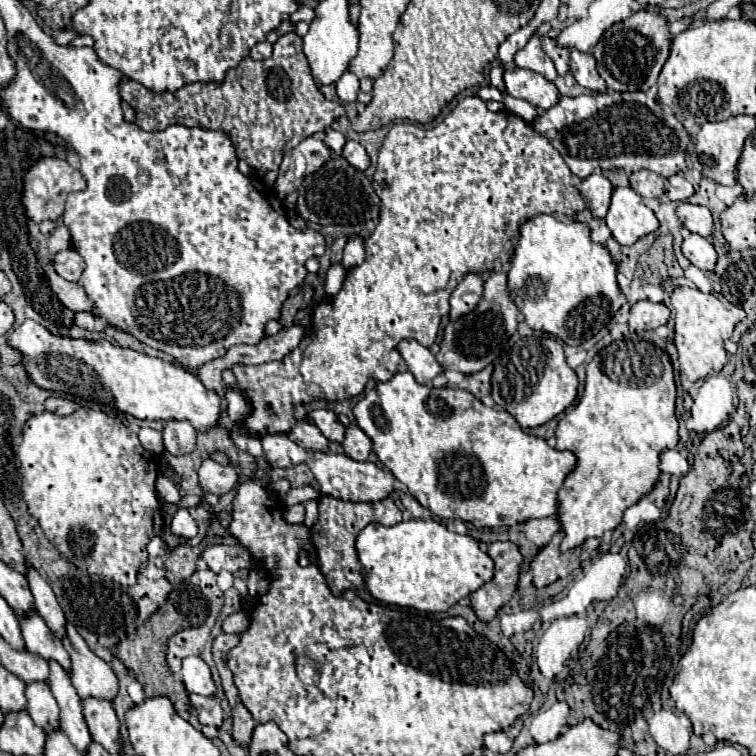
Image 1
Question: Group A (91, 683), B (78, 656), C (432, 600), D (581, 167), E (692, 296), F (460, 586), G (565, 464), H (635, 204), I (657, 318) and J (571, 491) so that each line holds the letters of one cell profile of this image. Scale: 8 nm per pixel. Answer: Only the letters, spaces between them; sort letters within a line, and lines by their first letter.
A B
C F
D
E
G
H
I
J

